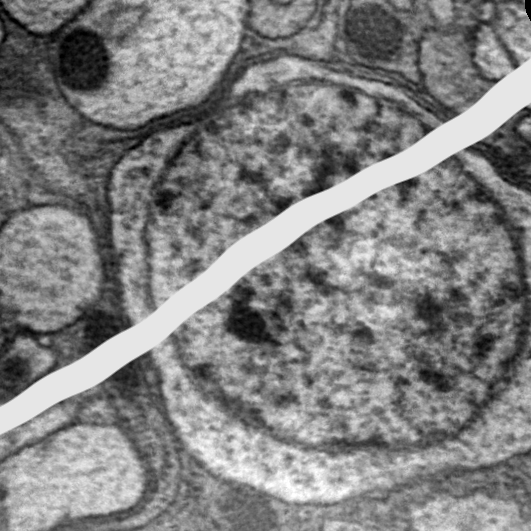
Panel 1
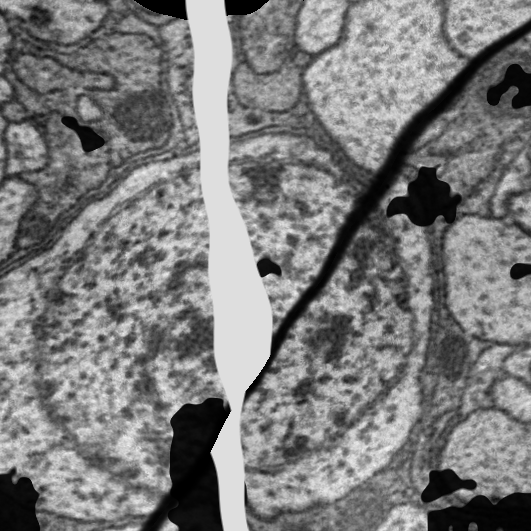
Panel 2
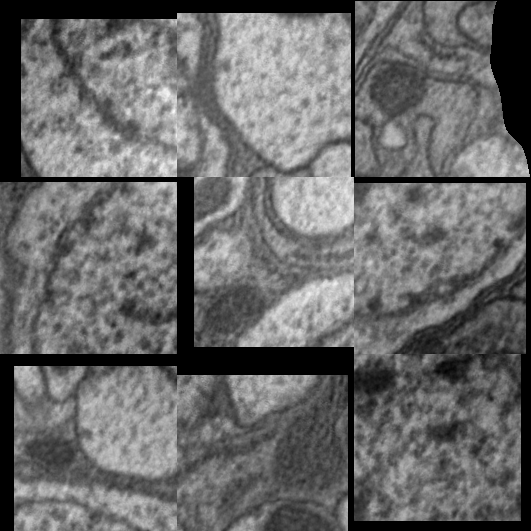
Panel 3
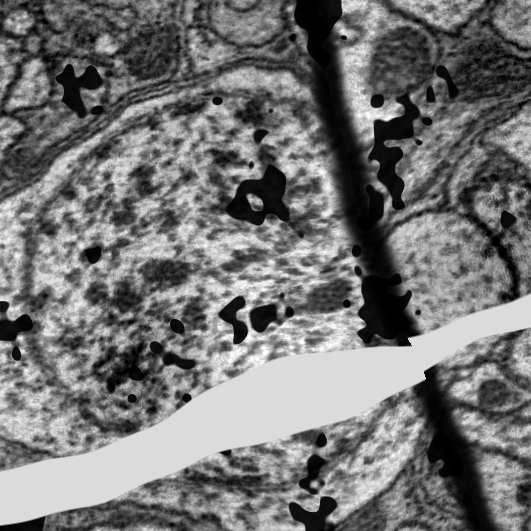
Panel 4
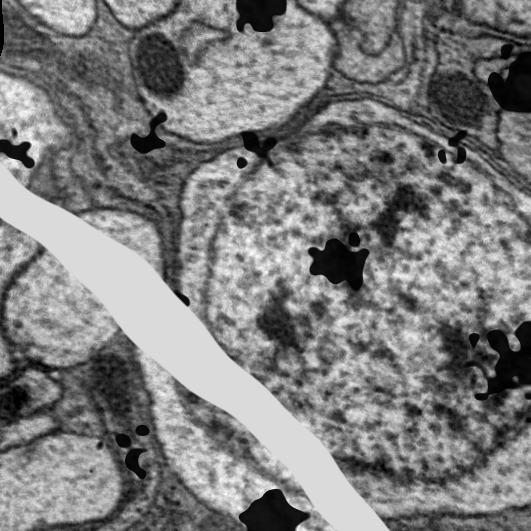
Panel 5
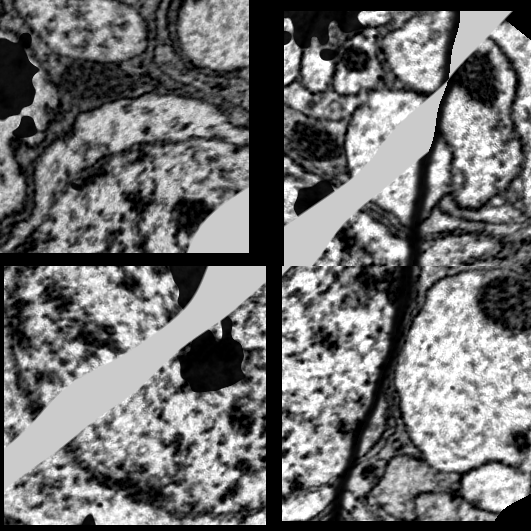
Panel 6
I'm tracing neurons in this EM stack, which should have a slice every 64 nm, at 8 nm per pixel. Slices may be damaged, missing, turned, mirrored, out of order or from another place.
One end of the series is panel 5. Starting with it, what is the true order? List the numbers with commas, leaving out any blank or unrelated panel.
5, 1, 4, 3, 2, 6

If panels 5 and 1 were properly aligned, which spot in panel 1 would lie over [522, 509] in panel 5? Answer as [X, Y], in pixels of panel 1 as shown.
[527, 455]

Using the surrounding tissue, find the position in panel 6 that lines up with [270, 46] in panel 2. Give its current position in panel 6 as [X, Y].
[447, 513]

